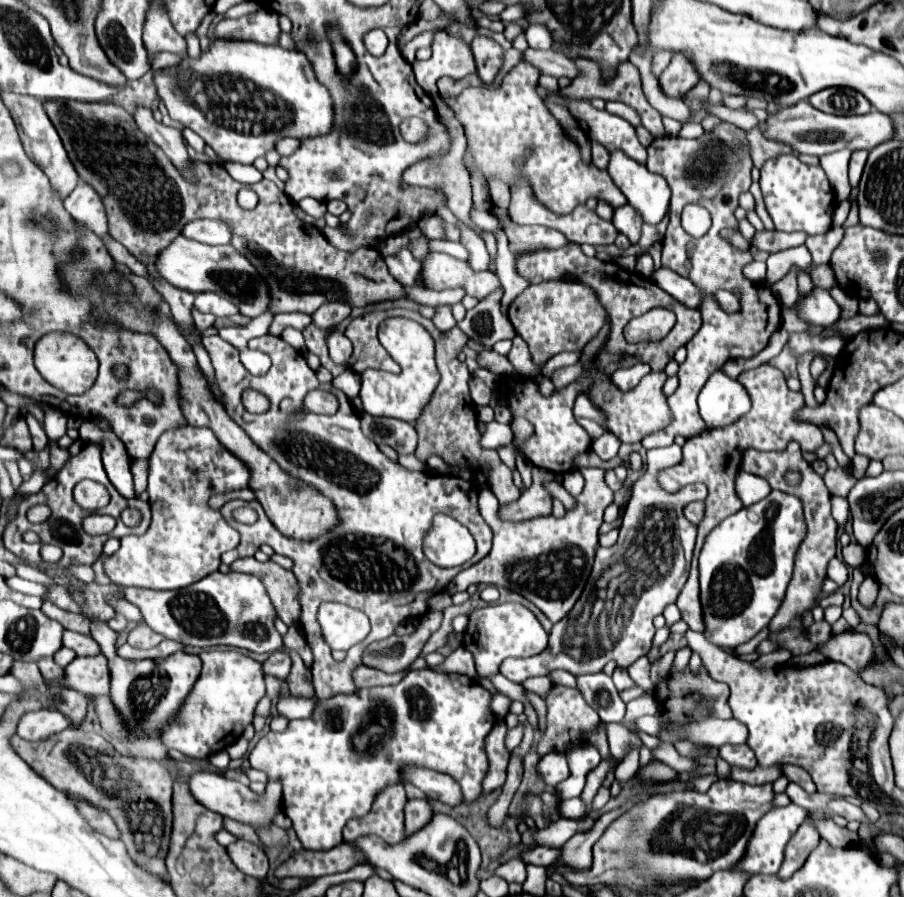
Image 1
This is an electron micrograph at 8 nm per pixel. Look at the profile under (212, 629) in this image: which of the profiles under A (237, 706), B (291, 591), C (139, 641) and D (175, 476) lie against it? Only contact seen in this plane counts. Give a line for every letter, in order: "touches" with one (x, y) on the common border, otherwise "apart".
A: touches (224, 647)
B: touches (264, 586)
C: touches (152, 629)
D: touches (166, 589)

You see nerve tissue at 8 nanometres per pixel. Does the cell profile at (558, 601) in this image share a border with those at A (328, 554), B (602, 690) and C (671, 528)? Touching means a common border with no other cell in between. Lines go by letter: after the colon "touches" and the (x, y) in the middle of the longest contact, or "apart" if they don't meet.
A: touches (491, 540)
B: apart
C: touches (582, 591)

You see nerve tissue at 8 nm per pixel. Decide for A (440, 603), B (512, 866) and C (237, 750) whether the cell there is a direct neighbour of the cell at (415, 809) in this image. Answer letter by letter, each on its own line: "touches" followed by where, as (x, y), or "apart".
A: apart
B: apart
C: apart

